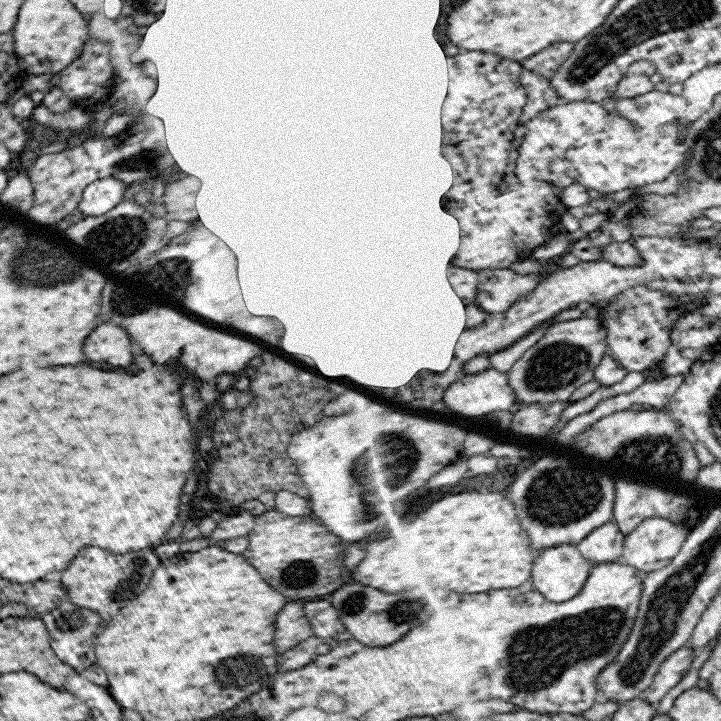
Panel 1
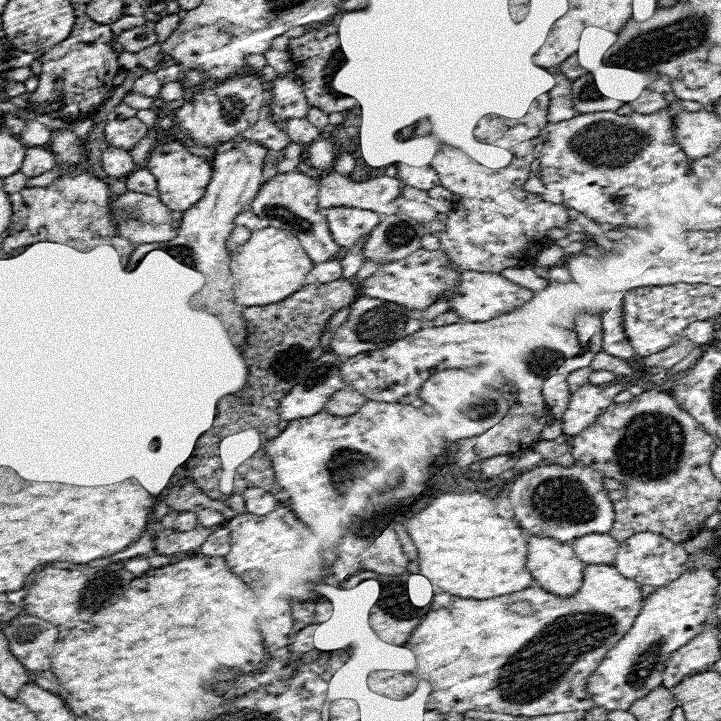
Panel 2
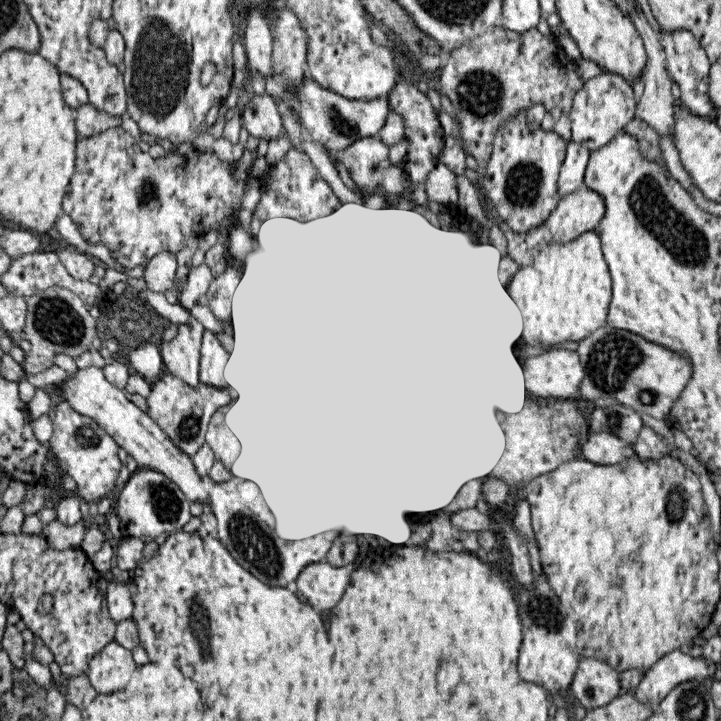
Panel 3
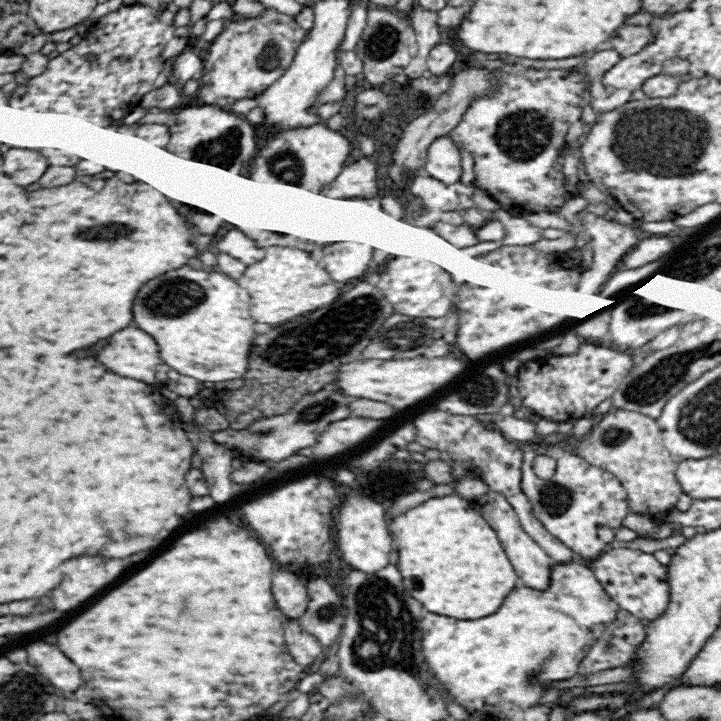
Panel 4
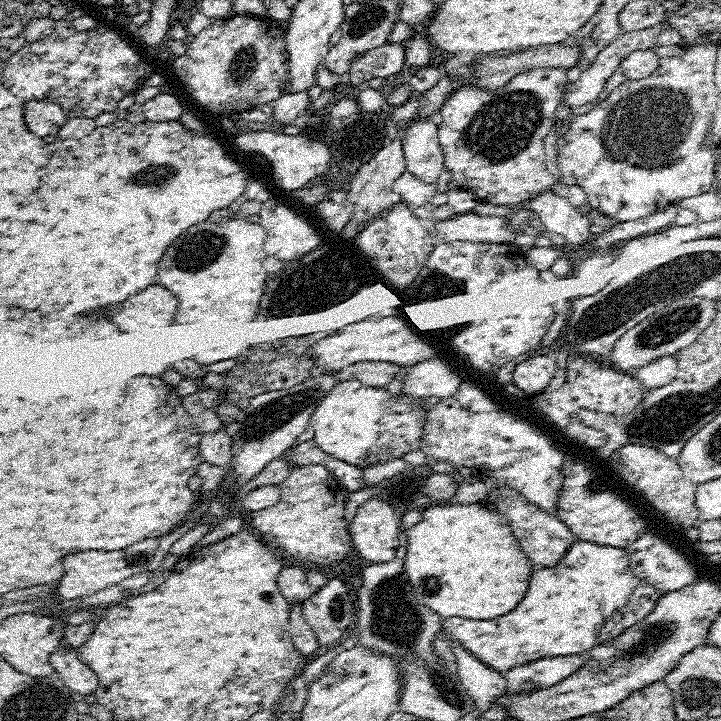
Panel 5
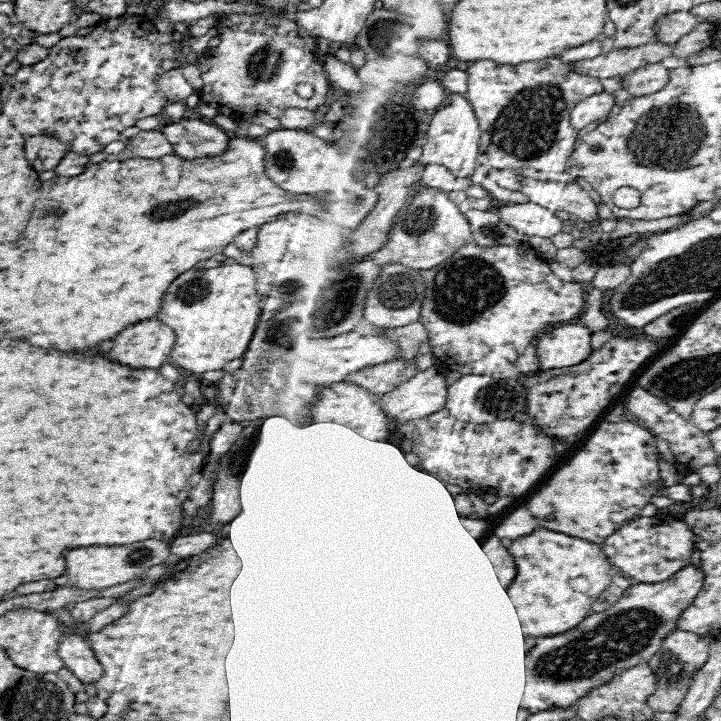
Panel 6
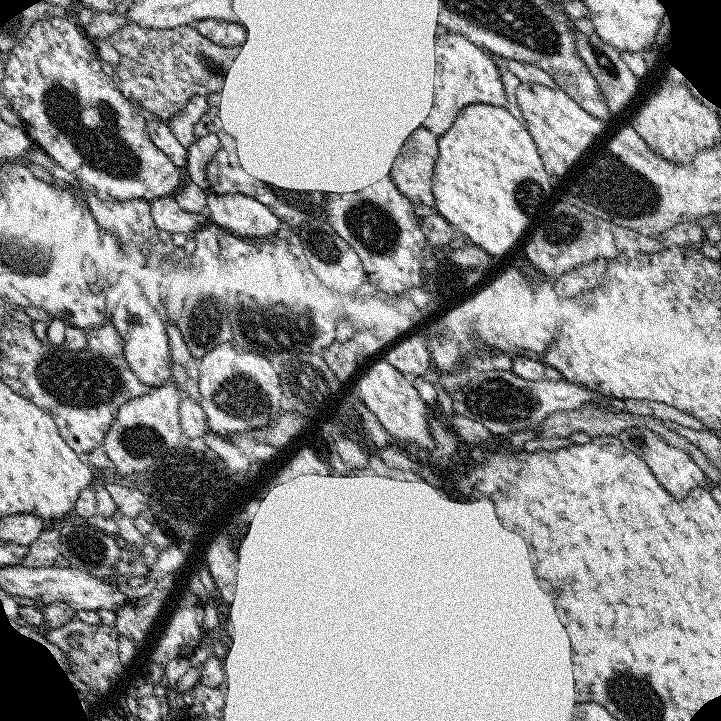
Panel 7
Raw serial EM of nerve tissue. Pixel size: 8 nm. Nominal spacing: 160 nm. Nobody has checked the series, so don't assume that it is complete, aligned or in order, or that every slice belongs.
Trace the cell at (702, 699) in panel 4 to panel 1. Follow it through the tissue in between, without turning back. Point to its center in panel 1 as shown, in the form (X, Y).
(700, 718)

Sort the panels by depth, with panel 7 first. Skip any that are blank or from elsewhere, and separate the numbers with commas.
7, 6, 5, 4, 3, 2, 1

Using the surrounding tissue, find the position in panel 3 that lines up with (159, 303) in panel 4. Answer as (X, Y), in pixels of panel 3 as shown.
(264, 550)

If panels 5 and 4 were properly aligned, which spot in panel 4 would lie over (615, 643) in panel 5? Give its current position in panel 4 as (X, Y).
(604, 660)

